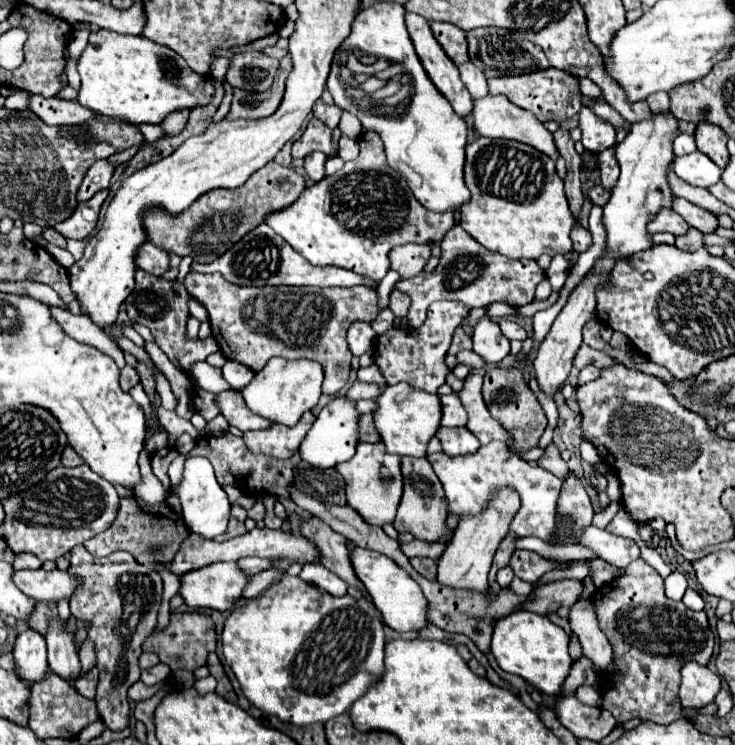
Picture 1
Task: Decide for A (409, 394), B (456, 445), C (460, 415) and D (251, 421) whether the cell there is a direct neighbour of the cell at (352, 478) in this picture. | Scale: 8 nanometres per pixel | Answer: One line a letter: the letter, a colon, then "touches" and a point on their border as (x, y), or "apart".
A: touches (388, 451)
B: apart
C: apart
D: apart

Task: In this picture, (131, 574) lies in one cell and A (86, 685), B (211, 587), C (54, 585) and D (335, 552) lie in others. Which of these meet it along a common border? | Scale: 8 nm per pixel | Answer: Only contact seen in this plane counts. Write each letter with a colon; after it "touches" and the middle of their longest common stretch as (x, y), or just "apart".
A: touches (97, 683)
B: apart
C: touches (75, 579)
D: apart

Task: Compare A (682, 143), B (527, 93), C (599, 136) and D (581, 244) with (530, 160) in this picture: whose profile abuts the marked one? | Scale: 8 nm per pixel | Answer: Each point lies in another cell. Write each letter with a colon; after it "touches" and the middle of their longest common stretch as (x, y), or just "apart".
A: apart
B: apart
C: apart
D: touches (571, 238)

